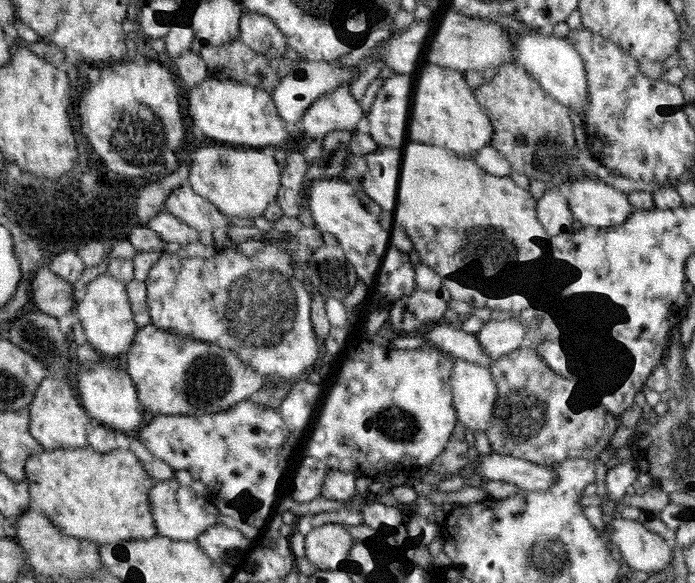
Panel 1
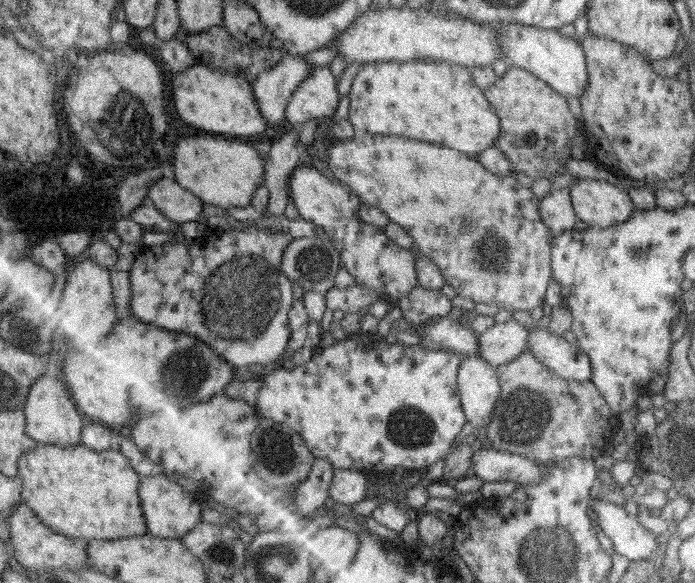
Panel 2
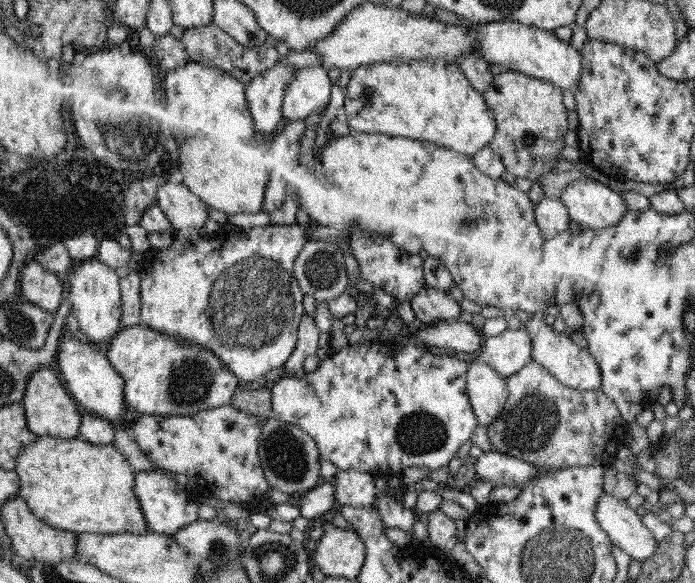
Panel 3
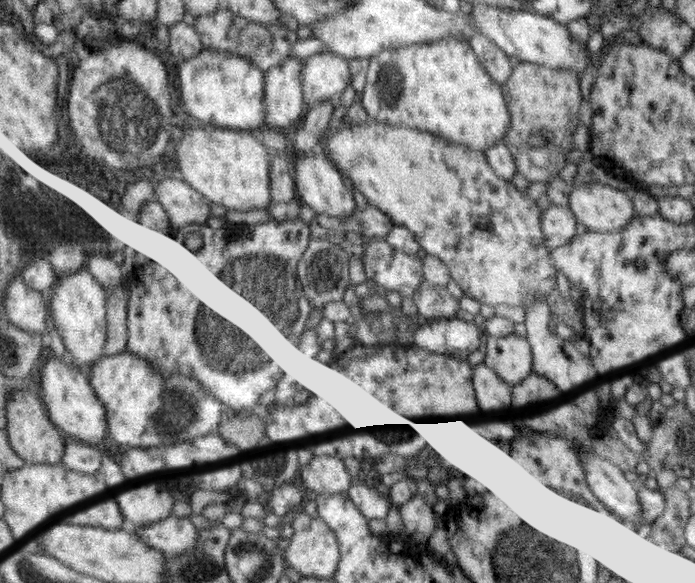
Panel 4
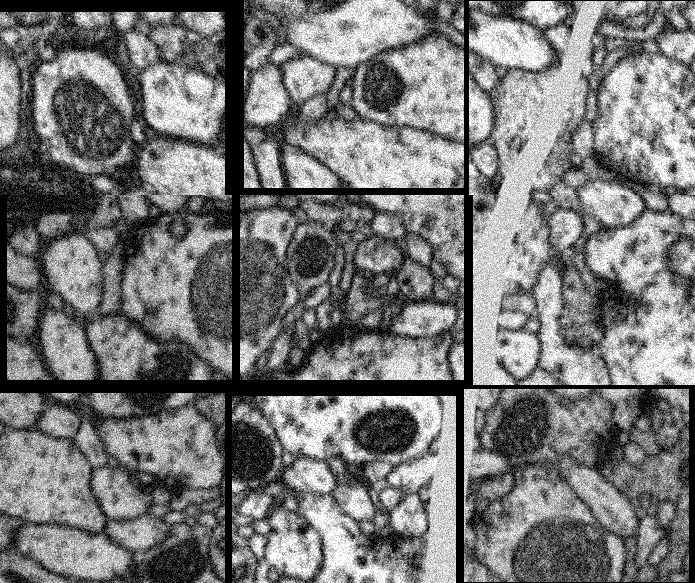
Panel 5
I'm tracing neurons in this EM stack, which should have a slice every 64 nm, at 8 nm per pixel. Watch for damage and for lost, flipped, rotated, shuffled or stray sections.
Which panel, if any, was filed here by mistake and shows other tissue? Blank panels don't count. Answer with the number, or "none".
none

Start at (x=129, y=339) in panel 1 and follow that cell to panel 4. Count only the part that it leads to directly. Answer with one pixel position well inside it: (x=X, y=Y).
(x=79, y=308)

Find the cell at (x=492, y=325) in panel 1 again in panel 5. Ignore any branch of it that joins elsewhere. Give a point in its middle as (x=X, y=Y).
(x=519, y=351)

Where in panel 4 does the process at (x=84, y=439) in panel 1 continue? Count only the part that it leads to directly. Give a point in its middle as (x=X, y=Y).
(x=35, y=438)

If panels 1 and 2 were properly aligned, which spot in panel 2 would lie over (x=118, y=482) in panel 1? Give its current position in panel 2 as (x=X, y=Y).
(x=114, y=483)

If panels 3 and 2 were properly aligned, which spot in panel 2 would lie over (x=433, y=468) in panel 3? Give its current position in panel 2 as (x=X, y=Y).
(x=422, y=462)

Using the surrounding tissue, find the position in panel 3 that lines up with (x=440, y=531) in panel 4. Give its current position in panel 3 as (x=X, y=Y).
(x=463, y=536)

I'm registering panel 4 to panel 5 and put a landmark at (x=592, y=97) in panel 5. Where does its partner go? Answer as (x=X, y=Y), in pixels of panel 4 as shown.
(x=587, y=89)

